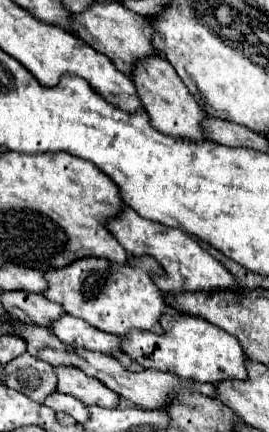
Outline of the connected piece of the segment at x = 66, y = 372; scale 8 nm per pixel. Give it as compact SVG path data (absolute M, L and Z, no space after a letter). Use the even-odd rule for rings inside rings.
M59 366L59 368L55 368L55 372L59 378L57 390L61 394L69 394L69 396L81 400L83 404L97 404L97 406L105 406L105 408L119 406L119 396L113 390L109 390L107 386L103 386L97 378L91 378L71 366Z

